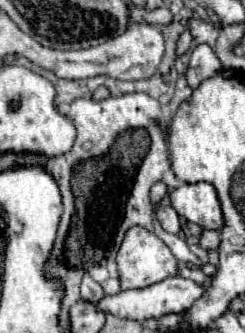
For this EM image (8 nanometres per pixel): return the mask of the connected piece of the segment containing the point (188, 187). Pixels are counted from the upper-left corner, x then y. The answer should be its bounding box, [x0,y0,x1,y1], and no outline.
[171,182,223,228]

